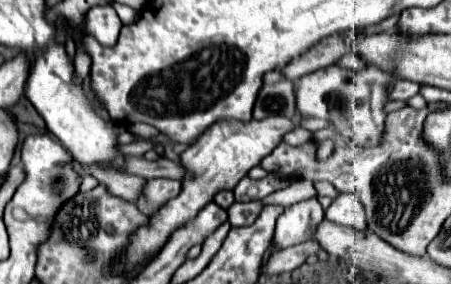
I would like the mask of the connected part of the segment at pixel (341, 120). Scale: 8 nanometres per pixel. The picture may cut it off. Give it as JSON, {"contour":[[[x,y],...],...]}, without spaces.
{"contour":[[[324,67],[322,71],[314,71],[310,75],[304,75],[302,79],[298,79],[296,83],[296,107],[302,115],[308,117],[322,117],[322,119],[330,119],[334,123],[334,127],[338,129],[338,133],[350,137],[354,143],[358,145],[376,145],[380,141],[380,135],[384,131],[384,103],[386,103],[386,83],[392,83],[394,77],[380,71],[378,67],[366,67],[364,71],[356,73],[342,69],[342,67]]]}

